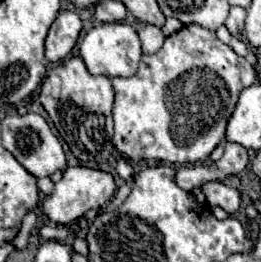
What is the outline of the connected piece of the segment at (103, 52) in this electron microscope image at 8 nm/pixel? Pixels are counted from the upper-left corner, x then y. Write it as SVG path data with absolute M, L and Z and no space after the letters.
M125 22L115 24L99 24L87 32L83 42L79 44L81 58L93 76L107 76L107 78L129 78L137 72L139 58L141 58L141 42L133 26Z

